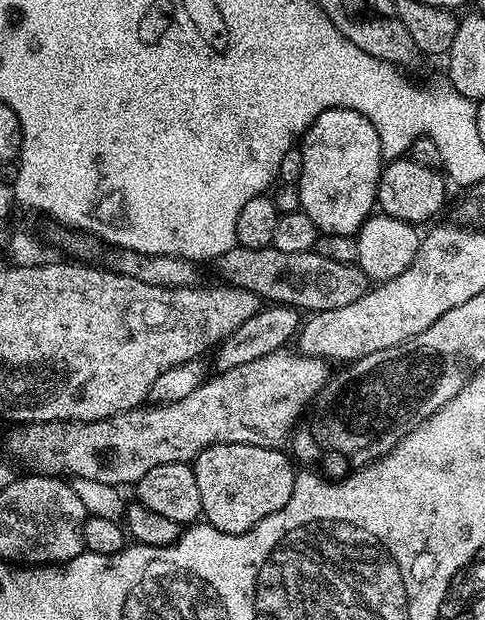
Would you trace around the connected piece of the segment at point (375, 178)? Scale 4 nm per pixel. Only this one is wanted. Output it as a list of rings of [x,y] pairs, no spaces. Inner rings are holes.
[[[352,109],[321,111],[303,134],[300,153],[300,210],[313,219],[320,234],[355,237],[376,208],[379,176],[385,164],[381,139],[373,123]]]

